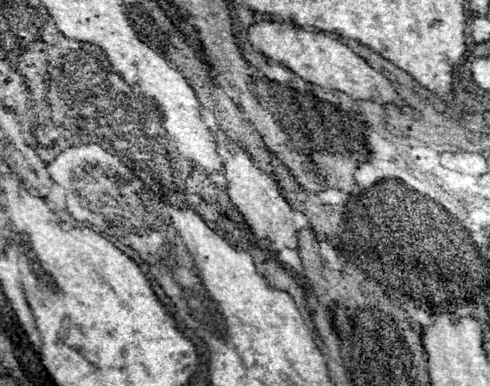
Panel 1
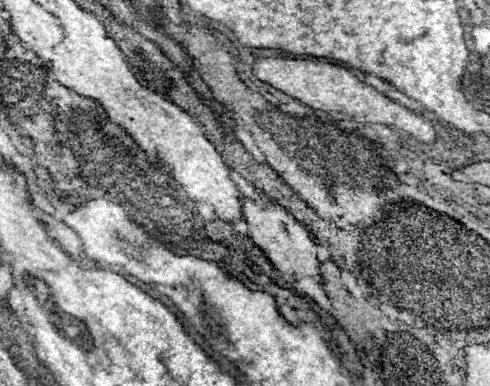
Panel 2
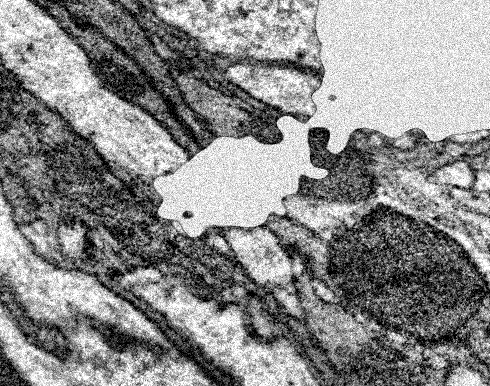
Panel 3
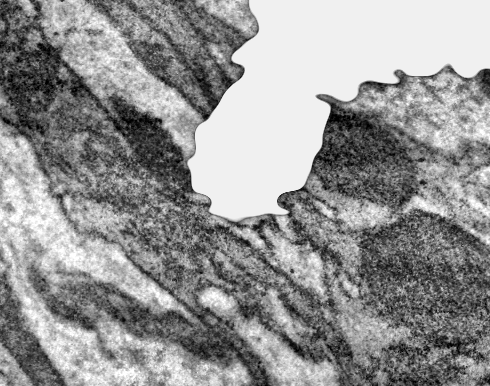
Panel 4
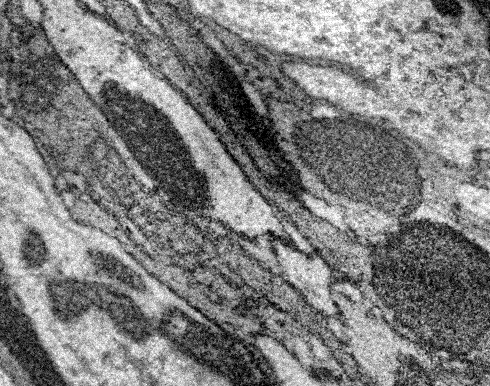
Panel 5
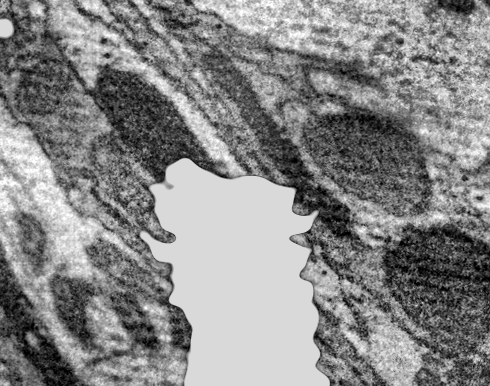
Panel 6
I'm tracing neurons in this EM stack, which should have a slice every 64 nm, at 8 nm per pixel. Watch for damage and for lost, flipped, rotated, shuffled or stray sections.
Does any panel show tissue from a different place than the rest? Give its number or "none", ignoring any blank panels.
none

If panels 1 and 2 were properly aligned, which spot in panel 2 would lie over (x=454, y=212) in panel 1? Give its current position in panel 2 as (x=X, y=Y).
(x=469, y=223)

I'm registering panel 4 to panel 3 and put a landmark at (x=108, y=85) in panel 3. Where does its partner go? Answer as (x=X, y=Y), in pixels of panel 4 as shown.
(x=146, y=65)

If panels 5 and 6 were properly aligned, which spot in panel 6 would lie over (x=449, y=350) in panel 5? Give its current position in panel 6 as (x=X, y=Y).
(x=456, y=342)

